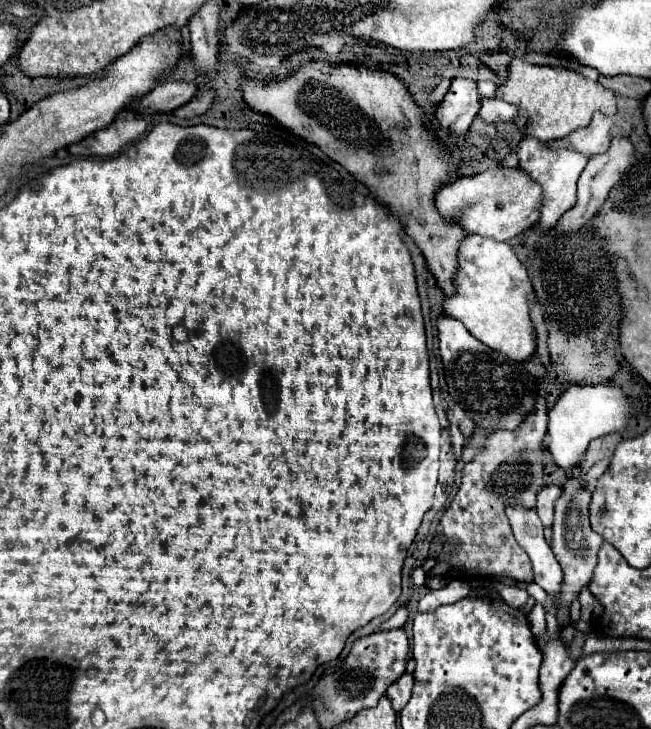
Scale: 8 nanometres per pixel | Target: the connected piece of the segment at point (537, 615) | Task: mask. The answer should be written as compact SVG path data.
M535 603L535 607L527 615L527 619L529 619L529 625L533 629L533 635L543 637L545 635L545 609L539 603Z

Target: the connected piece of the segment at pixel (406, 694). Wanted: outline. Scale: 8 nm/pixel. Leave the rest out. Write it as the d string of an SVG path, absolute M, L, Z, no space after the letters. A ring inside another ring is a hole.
M405 673L399 681L395 681L395 683L387 689L387 697L389 697L389 701L393 703L393 709L395 709L395 711L401 711L401 709L407 705L409 697L411 697L411 687L413 687L413 675Z

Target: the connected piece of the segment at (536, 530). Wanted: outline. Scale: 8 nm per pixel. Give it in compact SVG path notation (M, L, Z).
M517 505L507 507L507 515L513 527L513 535L521 549L529 555L535 583L545 589L547 595L557 599L563 585L563 569L555 559L551 547L543 539L543 525L535 513L535 509L523 509Z

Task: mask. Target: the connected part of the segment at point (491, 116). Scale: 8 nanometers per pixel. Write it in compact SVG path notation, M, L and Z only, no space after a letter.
M481 99L481 111L479 115L485 121L497 123L497 121L513 121L517 117L517 107L513 103L507 103L503 99Z

